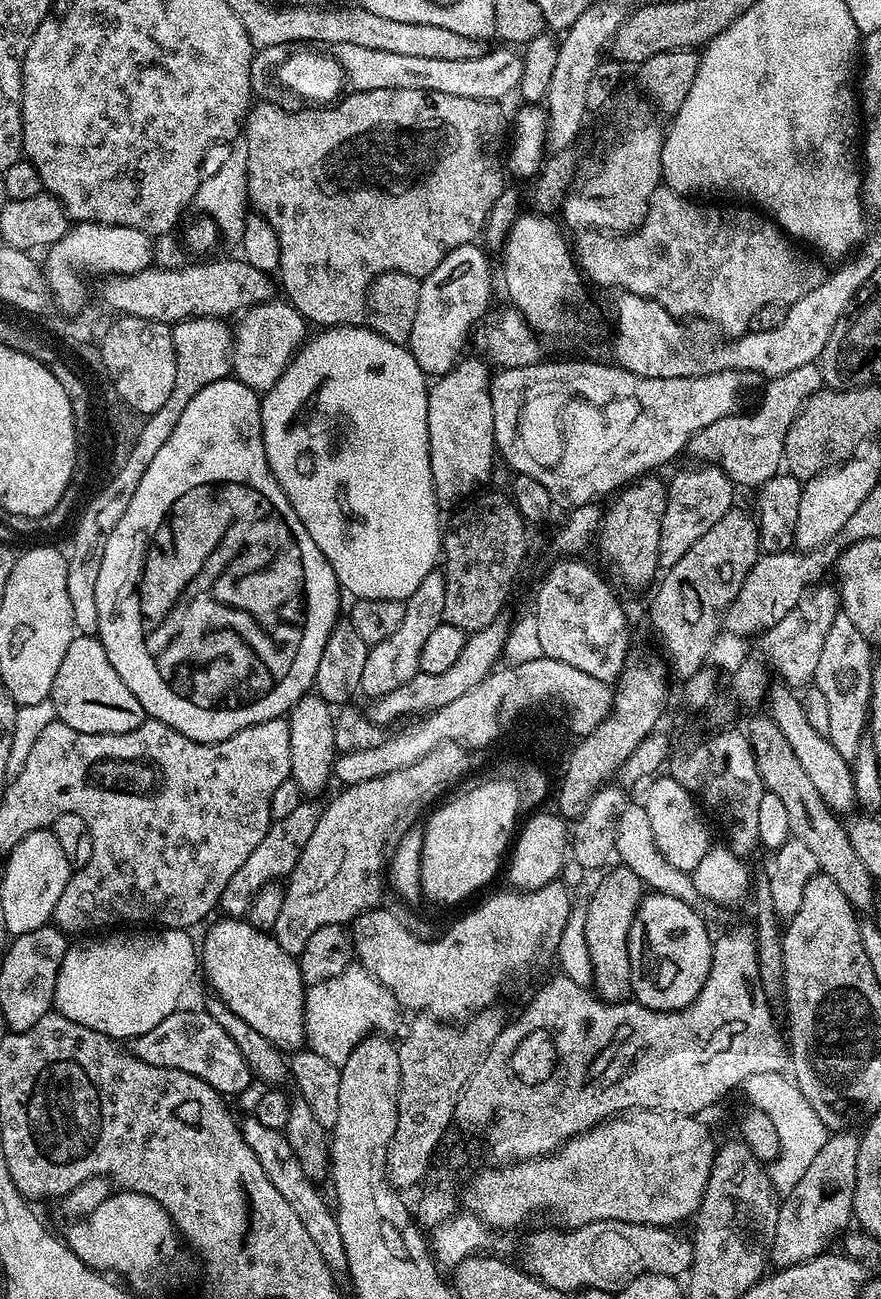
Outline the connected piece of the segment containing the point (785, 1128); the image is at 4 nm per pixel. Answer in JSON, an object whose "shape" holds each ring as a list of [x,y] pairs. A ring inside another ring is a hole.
{"shape":[[[775,1072],[766,1074],[762,1078],[762,1084],[764,1084],[764,1097],[761,1098],[759,1107],[770,1118],[770,1122],[778,1126],[780,1143],[780,1156],[772,1161],[770,1175],[777,1193],[783,1194],[789,1192],[794,1186],[798,1186],[798,1178],[806,1174],[810,1162],[814,1162],[814,1157],[818,1155],[818,1150],[822,1150],[830,1133],[825,1128],[822,1118],[814,1114],[814,1106],[810,1106],[810,1102],[802,1098],[802,1090],[798,1090],[795,1080]]]}

